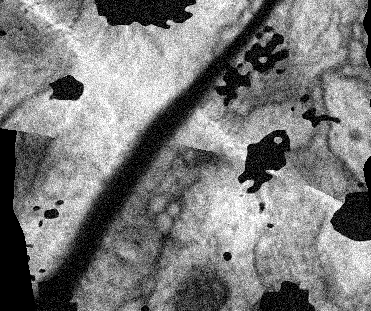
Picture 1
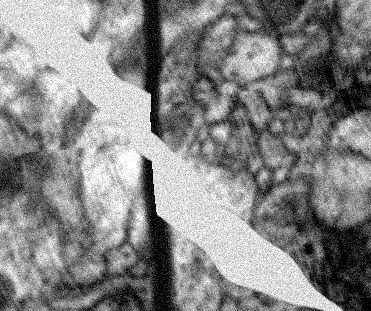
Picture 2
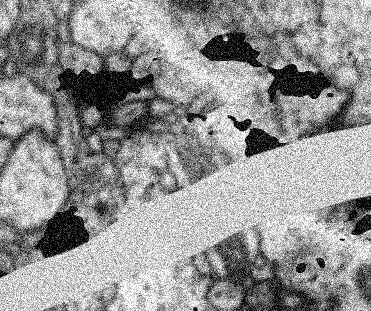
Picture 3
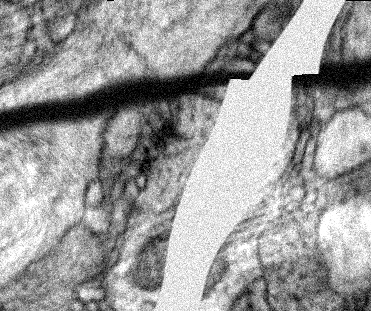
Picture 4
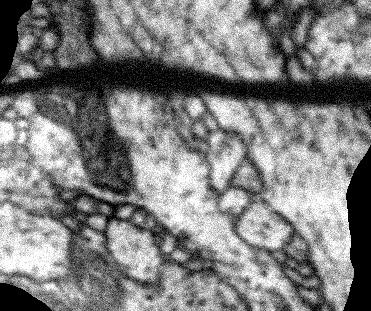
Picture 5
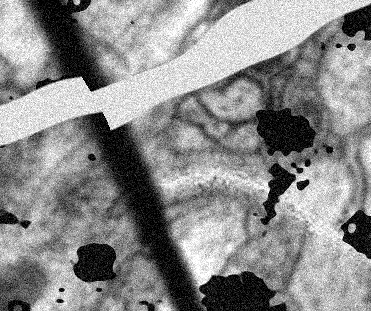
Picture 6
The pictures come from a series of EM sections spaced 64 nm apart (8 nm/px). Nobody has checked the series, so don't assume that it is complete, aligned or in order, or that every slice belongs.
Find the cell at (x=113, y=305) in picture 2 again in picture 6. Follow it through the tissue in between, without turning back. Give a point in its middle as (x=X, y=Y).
(x=109, y=307)

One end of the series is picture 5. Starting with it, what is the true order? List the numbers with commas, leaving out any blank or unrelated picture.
5, 4, 1, 6, 3, 2

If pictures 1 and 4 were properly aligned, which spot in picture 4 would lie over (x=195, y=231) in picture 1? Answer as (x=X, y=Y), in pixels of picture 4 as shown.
(x=157, y=200)

